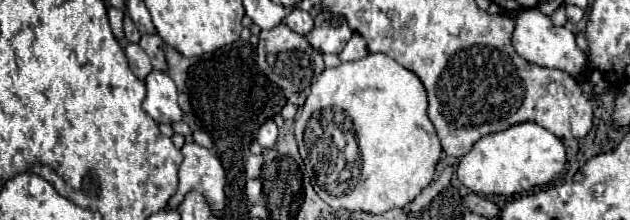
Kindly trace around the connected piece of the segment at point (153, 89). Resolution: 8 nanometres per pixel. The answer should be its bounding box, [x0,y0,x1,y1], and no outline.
[143,70,183,124]

